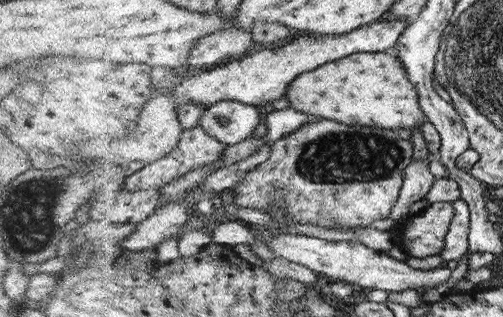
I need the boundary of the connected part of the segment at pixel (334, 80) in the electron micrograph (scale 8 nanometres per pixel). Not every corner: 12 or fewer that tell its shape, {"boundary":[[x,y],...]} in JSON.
{"boundary":[[362,52],[290,84],[302,113],[346,125],[427,121],[400,58]]}

